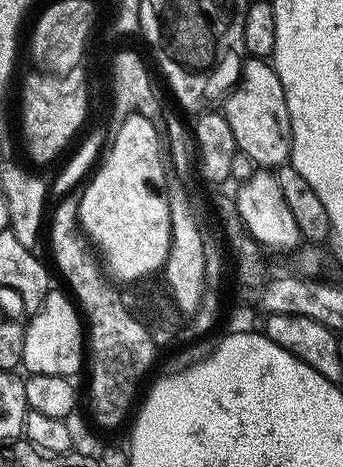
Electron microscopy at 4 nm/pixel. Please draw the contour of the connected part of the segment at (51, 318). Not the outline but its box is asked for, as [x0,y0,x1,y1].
[22,291,86,379]

